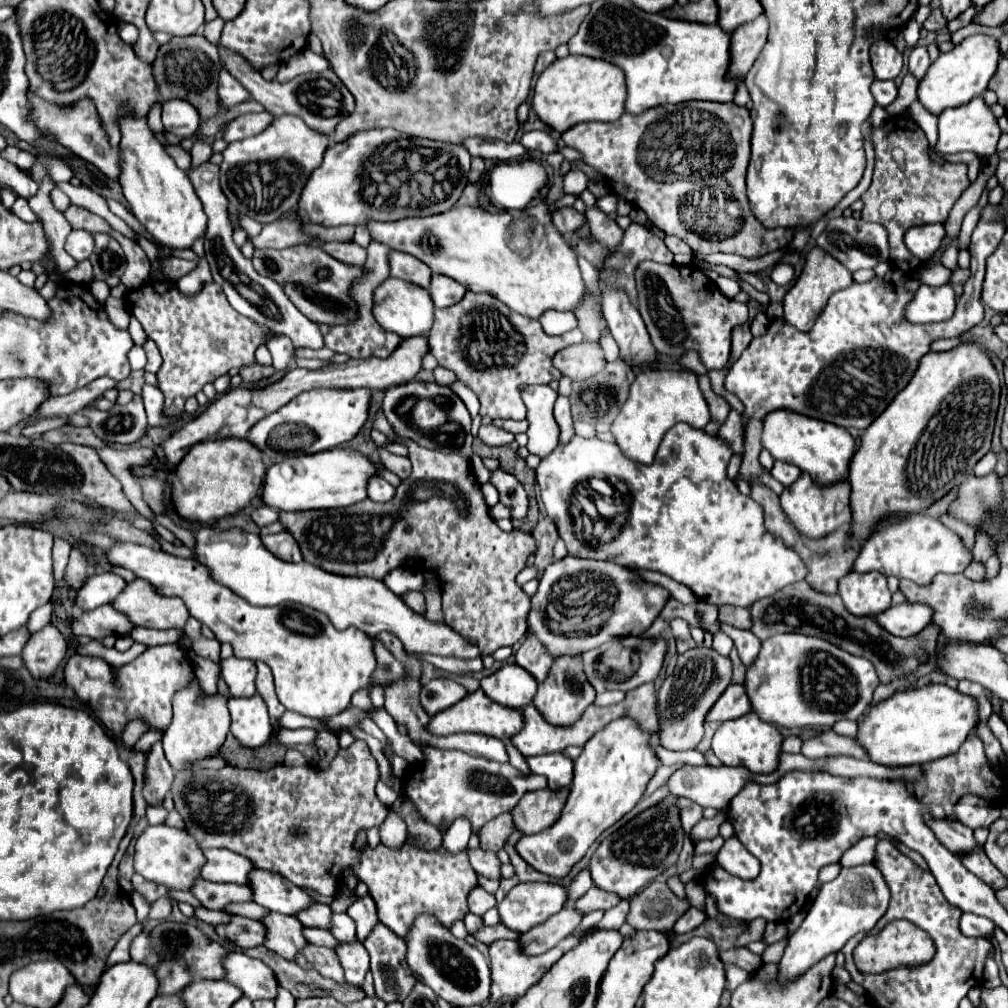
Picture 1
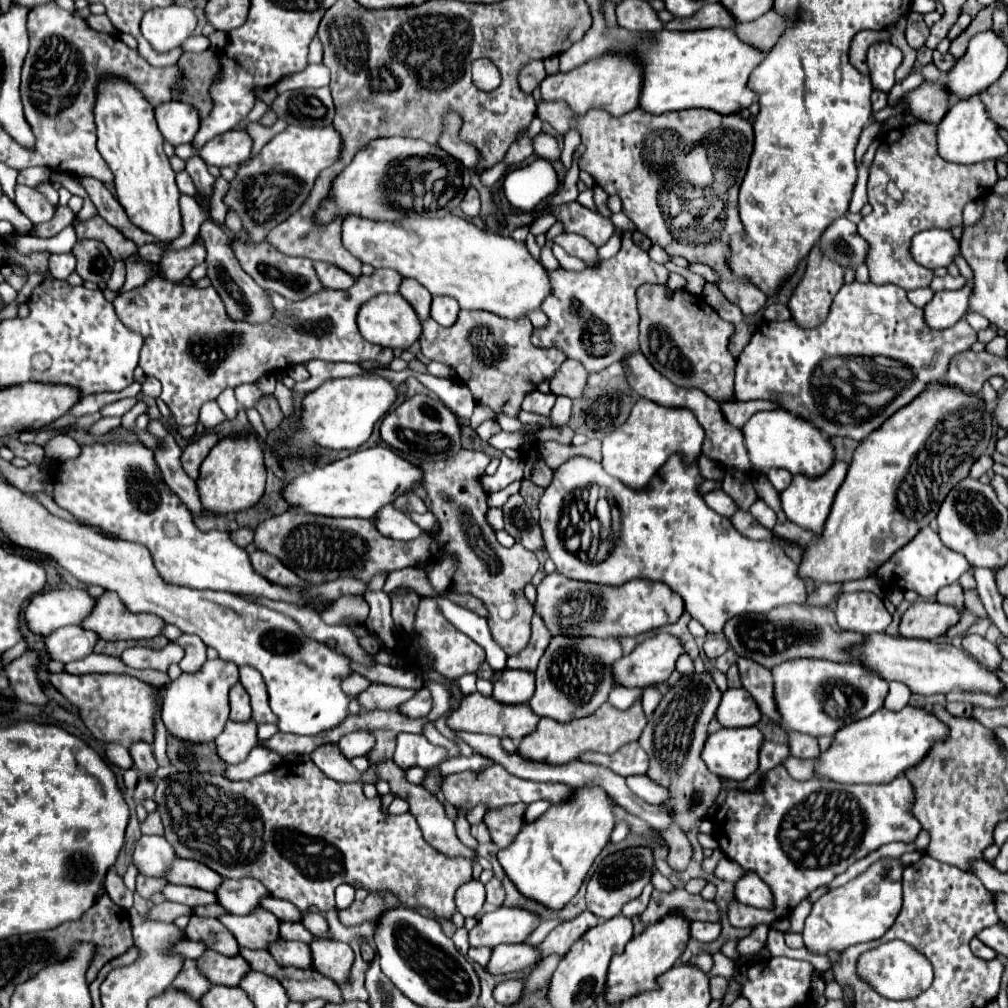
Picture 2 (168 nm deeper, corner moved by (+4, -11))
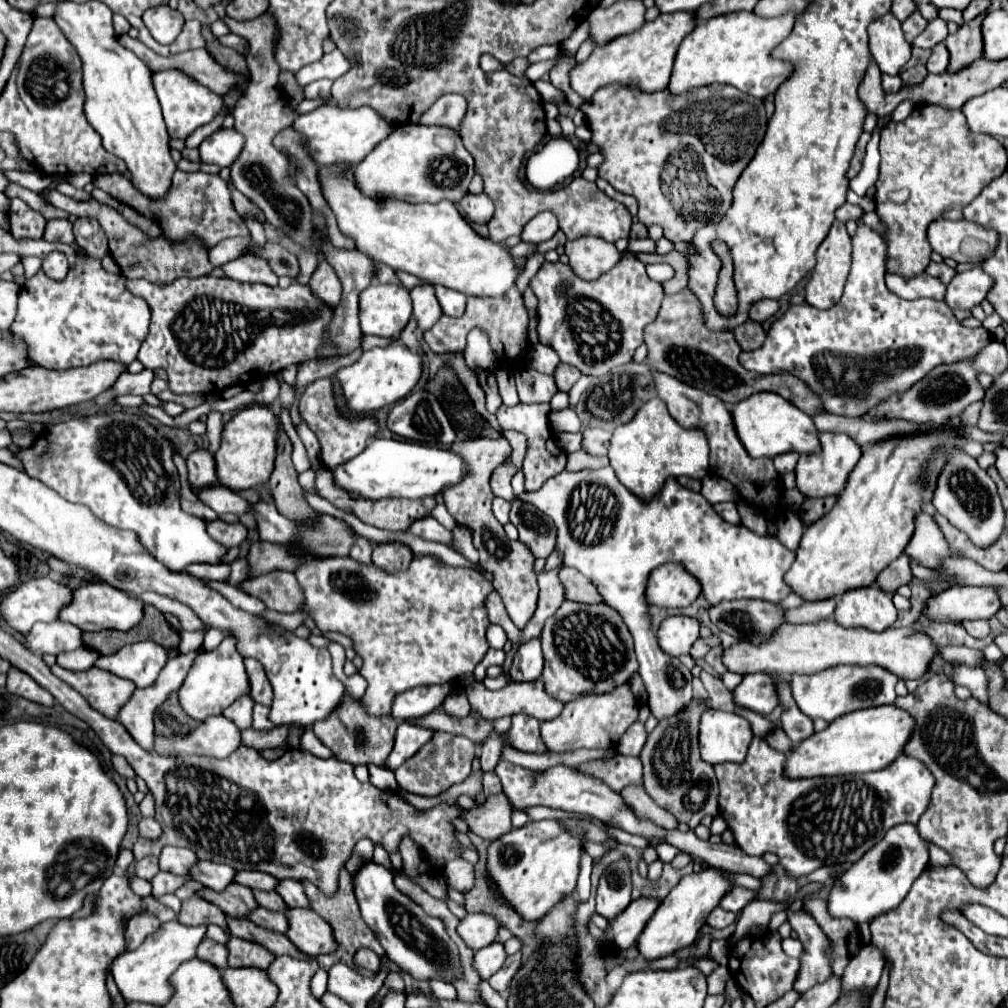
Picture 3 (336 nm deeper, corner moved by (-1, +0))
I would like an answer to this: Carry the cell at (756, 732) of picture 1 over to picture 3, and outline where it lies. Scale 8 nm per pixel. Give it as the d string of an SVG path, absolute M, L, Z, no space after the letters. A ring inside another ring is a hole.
M707 707L699 721L701 759L717 763L741 763L753 739L749 723L737 713L727 713Z

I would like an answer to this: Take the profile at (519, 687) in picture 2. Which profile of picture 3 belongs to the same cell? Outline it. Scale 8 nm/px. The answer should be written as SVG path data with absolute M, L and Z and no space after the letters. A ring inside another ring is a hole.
M533 639L519 647L513 665L511 665L511 677L513 681L535 681L541 677L543 671L543 653L541 653L541 641Z

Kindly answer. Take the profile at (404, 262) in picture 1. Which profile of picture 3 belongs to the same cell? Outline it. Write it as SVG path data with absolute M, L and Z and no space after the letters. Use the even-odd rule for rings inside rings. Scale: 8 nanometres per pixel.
M421 285L421 287L411 289L411 299L413 299L413 315L419 323L419 329L421 331L431 329L443 315L433 287Z

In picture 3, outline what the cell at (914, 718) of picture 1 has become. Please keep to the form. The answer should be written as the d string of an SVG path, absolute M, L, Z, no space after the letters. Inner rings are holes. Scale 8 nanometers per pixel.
M895 705L853 711L845 717L839 717L837 721L831 721L821 733L813 733L799 745L793 745L795 749L791 749L785 759L785 777L809 779L883 769L891 765L899 753L903 753L903 747L909 741L913 727L915 719Z

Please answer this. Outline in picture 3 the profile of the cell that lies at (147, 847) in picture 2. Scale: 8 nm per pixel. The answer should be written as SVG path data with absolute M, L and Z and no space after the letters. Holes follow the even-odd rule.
M141 819L139 821L139 833L147 839L157 839L161 835L161 825L155 819Z

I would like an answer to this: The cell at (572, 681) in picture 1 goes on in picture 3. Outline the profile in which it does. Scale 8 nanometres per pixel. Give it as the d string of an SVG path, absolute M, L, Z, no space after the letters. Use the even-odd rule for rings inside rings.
M563 601L541 631L545 669L543 681L551 697L561 703L569 703L583 695L607 693L629 681L637 671L637 659L633 651L633 637L623 623L621 615L607 603L581 605L575 601Z

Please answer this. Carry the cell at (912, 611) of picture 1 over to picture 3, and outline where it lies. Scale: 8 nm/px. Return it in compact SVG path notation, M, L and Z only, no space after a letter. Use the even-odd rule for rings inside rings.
M951 587L927 601L925 615L937 621L961 623L967 619L991 619L1001 607L999 593L993 587Z

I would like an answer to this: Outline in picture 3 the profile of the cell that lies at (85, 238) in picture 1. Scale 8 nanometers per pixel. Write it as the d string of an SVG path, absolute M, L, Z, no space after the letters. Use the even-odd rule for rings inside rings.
M53 251L49 253L45 259L43 259L43 273L49 277L49 279L55 279L55 281L61 281L65 277L65 273L69 271L69 263L67 263L67 257L59 251Z

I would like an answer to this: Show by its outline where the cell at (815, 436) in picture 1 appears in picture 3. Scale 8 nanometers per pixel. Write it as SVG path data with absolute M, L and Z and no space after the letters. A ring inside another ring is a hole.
M755 393L739 401L731 411L733 411L733 425L737 429L737 437L753 459L775 457L787 451L817 453L821 449L819 431L813 425L813 419L777 393Z

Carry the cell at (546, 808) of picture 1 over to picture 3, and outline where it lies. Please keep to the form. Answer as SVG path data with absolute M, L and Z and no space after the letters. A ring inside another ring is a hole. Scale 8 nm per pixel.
M501 793L489 795L481 807L461 809L461 819L467 823L469 831L487 841L493 841L511 831L511 813L511 805Z

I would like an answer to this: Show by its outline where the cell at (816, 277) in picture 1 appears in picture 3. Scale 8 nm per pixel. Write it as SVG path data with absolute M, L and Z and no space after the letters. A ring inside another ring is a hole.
M835 221L817 249L817 265L807 283L807 303L817 309L833 307L841 295L851 267L851 237L845 223Z

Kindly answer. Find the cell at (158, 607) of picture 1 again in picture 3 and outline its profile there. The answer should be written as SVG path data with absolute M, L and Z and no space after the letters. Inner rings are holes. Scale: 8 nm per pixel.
M87 583L87 585L73 589L73 597L71 597L69 605L65 605L65 609L61 609L59 619L65 623L77 625L81 631L103 631L103 629L127 631L141 621L141 613L143 613L141 601L127 597L123 591L117 591L111 585Z

